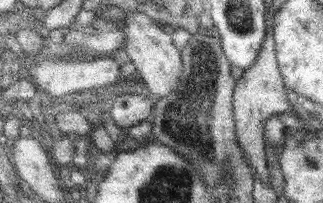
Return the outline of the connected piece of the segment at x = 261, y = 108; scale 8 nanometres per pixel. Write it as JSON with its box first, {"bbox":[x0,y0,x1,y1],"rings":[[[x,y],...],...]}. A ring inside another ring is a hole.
{"bbox":[232,27,292,184],"rings":[[[272,27],[265,29],[264,41],[258,51],[258,56],[254,63],[250,64],[246,71],[241,73],[241,77],[235,81],[232,92],[232,119],[235,125],[235,140],[241,147],[244,159],[251,171],[251,176],[258,178],[263,184],[269,184],[268,169],[266,168],[266,158],[264,156],[263,126],[266,119],[270,119],[274,114],[292,113],[292,107],[286,99],[286,87],[283,84],[277,61],[274,56],[274,43],[272,37]]]}

